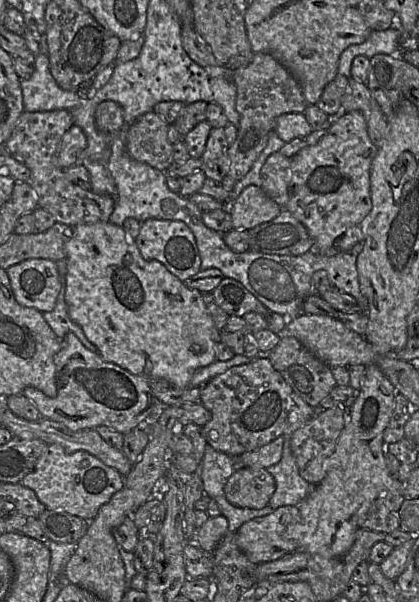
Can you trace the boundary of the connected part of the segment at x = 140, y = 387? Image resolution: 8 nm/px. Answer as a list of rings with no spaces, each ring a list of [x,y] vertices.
[[[68,333],[61,341],[62,348],[54,358],[57,383],[56,396],[48,397],[34,387],[26,387],[23,390],[23,394],[37,407],[41,417],[61,422],[73,431],[107,426],[125,434],[138,427],[149,415],[155,400],[157,400],[151,392],[147,377],[133,375],[120,366],[105,361],[98,352],[95,353],[87,349],[74,333]]]

